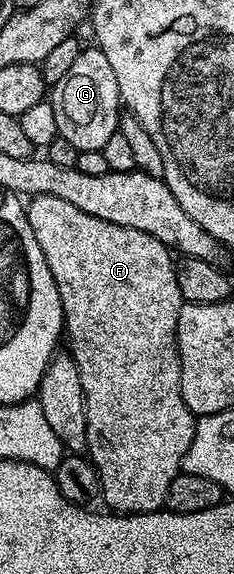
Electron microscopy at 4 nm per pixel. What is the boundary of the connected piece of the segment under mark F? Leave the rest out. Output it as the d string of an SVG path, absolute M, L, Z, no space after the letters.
M36 195L26 204L27 220L33 229L33 237L37 237L37 245L41 245L41 253L45 253L45 261L49 265L49 273L53 273L53 281L59 290L61 297L61 305L63 306L63 321L65 324L66 342L71 342L69 353L75 358L75 364L79 370L81 377L81 389L85 393L85 409L87 410L87 449L86 454L94 463L97 473L99 474L99 490L101 492L102 502L107 502L112 512L115 513L142 513L145 511L160 510L166 504L167 494L169 493L169 485L176 477L181 474L183 458L189 449L189 445L195 436L195 425L197 417L189 409L189 405L185 405L185 397L181 397L181 369L179 368L179 346L177 345L177 317L181 313L184 301L181 297L181 289L177 285L177 263L173 258L172 252L161 241L157 241L157 237L149 237L149 233L141 233L141 229L129 229L125 225L113 225L113 221L101 221L101 217L93 217L93 213L85 213L85 209L77 209L77 205L69 205L69 201L61 201L61 197L53 197L52 195Z

